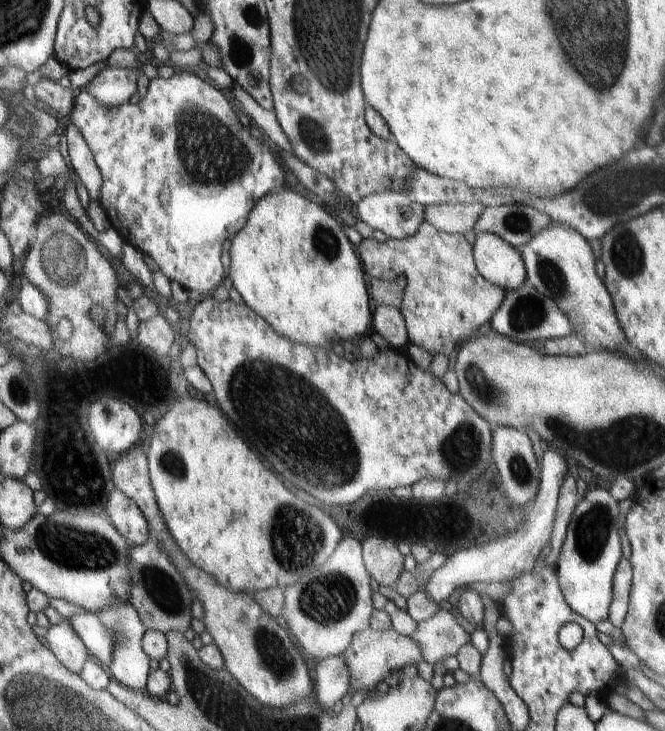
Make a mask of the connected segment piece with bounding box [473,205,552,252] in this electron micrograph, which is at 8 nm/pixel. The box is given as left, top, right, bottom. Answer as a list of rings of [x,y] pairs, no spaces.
[[[501,205],[486,207],[480,214],[474,233],[491,233],[502,238],[518,252],[532,236],[551,224],[552,220],[537,209],[525,205]]]

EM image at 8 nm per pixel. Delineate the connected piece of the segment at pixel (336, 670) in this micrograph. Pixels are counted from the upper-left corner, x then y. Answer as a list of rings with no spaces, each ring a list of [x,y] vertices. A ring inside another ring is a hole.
[[[342,655],[318,659],[317,664],[312,699],[318,699],[325,709],[332,709],[335,702],[349,692],[350,674]]]

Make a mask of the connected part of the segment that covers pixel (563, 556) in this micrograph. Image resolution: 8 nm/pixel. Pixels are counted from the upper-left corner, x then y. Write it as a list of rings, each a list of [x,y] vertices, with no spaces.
[[[596,488],[588,491],[572,513],[564,544],[555,565],[558,586],[564,594],[566,604],[578,616],[583,616],[592,624],[608,619],[614,592],[612,580],[617,564],[623,557],[622,542],[618,534],[621,516],[618,503],[608,490]]]

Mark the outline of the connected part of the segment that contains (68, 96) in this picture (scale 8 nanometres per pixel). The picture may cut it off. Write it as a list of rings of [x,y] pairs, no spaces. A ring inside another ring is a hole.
[[[42,79],[39,84],[34,85],[35,95],[39,106],[51,113],[70,115],[73,108],[73,92],[64,89],[58,82],[50,79]]]

